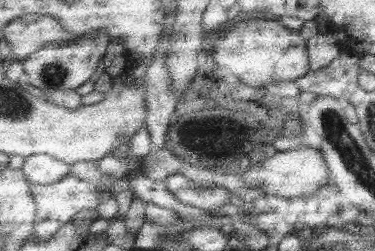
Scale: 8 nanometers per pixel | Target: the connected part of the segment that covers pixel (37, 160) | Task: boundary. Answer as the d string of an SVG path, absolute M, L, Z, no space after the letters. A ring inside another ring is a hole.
M49 154L34 155L26 159L26 175L32 184L54 185L71 175L73 165Z

